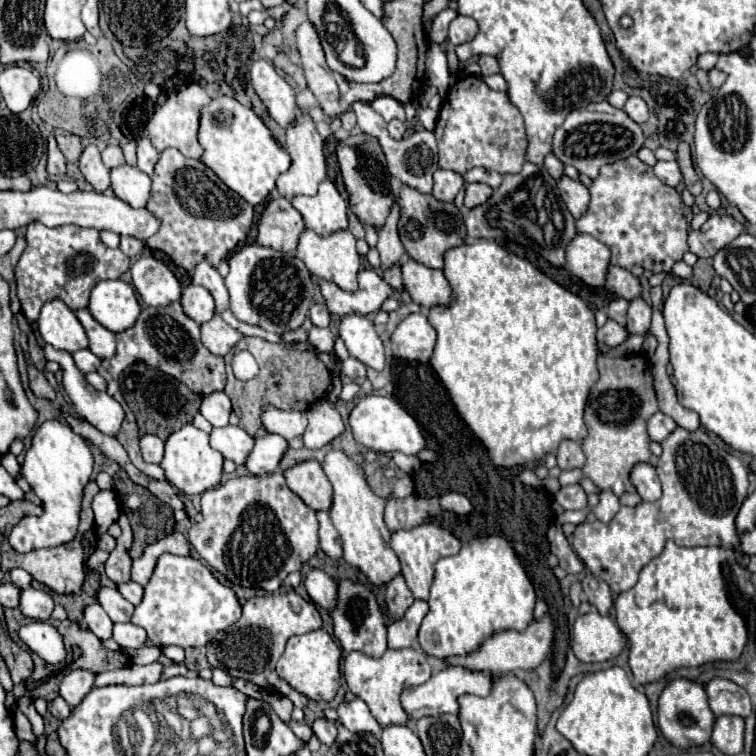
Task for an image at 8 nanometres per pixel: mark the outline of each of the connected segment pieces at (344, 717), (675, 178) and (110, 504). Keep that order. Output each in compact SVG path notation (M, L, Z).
M353 698L349 702L347 700L341 702L337 708L337 714L339 714L339 722L351 732L369 732L373 736L381 734L381 726L377 724L373 714L369 712L367 704L359 698Z
M661 160L661 162L655 164L655 176L657 176L661 182L669 184L669 186L677 186L677 184L681 182L679 164L677 164L675 160L669 160L669 162Z
M103 490L93 500L93 512L95 512L95 524L97 532L105 534L107 528L119 518L121 514L121 498L115 490Z

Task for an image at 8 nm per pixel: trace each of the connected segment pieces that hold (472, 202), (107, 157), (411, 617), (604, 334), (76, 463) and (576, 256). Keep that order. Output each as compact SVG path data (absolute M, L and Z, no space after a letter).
M467 184L465 190L465 208L475 208L479 204L485 204L485 200L489 200L489 196L493 194L493 190L487 184Z
M107 146L107 148L101 152L101 156L103 156L103 164L105 164L107 168L115 168L115 166L125 164L125 156L123 156L123 152L121 152L121 146Z
M415 600L413 606L405 612L403 620L389 624L389 630L387 630L389 644L387 646L393 650L413 646L413 642L417 638L417 630L421 626L421 620L425 618L427 610L429 610L429 606L425 600Z
M607 320L607 324L597 330L597 342L599 342L599 344L607 344L607 346L611 346L611 348L613 348L613 346L619 346L621 342L625 342L627 336L629 336L629 334L627 334L625 326L619 326L619 324L613 322L613 320Z
M59 420L43 422L35 432L31 446L27 448L25 462L21 464L21 474L29 482L33 492L41 498L43 514L25 516L11 530L9 544L17 552L25 554L39 548L61 546L73 540L79 526L83 488L93 474L93 454L87 442L81 436L77 436L69 424L63 424Z
M577 234L567 246L567 270L593 288L605 284L605 272L609 270L609 248L589 234Z

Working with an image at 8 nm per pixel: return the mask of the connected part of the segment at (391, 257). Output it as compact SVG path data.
M395 198L395 204L393 204L393 208L391 208L391 214L387 216L385 226L379 228L377 250L379 250L379 254L381 254L381 268L383 268L383 270L389 268L391 264L395 264L397 260L401 260L401 258L405 256L405 248L403 248L403 244L401 244L401 240L399 240L399 232L397 232L397 220L399 220L399 216L401 216L401 206L397 204L397 198Z

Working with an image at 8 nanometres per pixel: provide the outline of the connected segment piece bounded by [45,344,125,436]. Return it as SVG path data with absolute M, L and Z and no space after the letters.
M47 344L45 358L59 362L59 366L63 370L63 386L65 386L77 414L81 418L85 418L87 422L91 422L99 432L103 432L107 436L117 436L117 432L123 424L123 418L125 418L121 404L115 398L111 398L107 392L95 390L85 380L85 376L79 372L79 368L75 366L69 352L61 352L61 350L53 348L51 344Z

